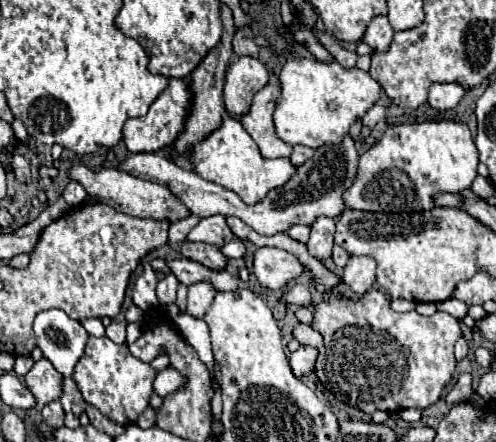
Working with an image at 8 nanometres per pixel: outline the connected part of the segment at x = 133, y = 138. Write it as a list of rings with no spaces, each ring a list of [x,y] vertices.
[[[171,78],[167,90],[151,104],[149,112],[141,118],[129,118],[123,126],[123,142],[127,146],[129,152],[157,152],[161,148],[165,148],[167,144],[171,144],[177,134],[183,130],[183,120],[187,114],[187,106],[191,100],[191,92],[189,92],[189,84],[187,80],[177,80]]]

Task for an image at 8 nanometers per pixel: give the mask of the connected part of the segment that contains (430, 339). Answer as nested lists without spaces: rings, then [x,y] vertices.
[[[375,288],[365,292],[359,300],[343,294],[329,294],[315,306],[311,326],[323,336],[323,348],[315,362],[315,374],[319,382],[339,402],[359,408],[365,414],[373,414],[375,410],[399,412],[405,408],[427,408],[435,404],[457,366],[453,354],[453,344],[461,336],[457,318],[447,312],[435,312],[433,316],[421,316],[417,312],[399,314],[391,310],[389,298]]]

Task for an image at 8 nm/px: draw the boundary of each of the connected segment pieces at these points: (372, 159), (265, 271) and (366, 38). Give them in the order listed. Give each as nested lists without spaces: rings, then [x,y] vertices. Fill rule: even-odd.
[[[425,120],[415,124],[399,124],[387,128],[381,140],[367,148],[359,158],[359,176],[347,190],[347,208],[369,210],[369,212],[421,212],[433,208],[435,192],[459,192],[471,186],[477,176],[477,148],[465,122],[453,120]]]
[[[259,248],[253,260],[253,272],[265,288],[279,290],[287,282],[299,278],[305,268],[289,252],[277,248]]]
[[[375,16],[363,34],[363,42],[369,44],[373,52],[387,50],[391,44],[391,38],[393,38],[393,28],[389,26],[387,16]]]

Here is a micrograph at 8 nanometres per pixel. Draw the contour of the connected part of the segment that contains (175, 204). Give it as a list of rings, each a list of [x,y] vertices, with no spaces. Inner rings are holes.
[[[75,162],[73,168],[69,168],[69,178],[73,182],[79,182],[85,188],[85,192],[91,198],[95,198],[97,202],[103,202],[103,204],[107,204],[107,206],[111,206],[123,214],[129,214],[129,216],[155,218],[155,220],[169,218],[171,222],[189,216],[189,210],[185,208],[185,204],[177,196],[173,196],[169,192],[169,188],[155,184],[155,182],[135,178],[135,176],[129,176],[127,172],[119,172],[115,168],[101,168],[97,172],[93,172],[87,164]]]

